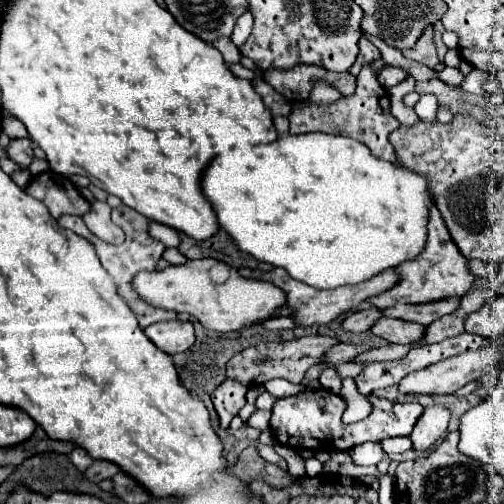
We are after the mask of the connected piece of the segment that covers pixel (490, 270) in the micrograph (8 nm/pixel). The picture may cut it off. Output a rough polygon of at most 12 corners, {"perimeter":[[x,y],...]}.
{"perimeter":[[469,260],[473,276],[495,276],[499,266],[481,260]]}

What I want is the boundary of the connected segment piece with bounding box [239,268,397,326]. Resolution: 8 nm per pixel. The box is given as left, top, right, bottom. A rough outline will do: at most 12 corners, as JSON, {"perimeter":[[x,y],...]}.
{"perimeter":[[283,268],[243,278],[265,280],[287,294],[297,326],[327,324],[397,282],[393,268],[371,280],[315,290]]}

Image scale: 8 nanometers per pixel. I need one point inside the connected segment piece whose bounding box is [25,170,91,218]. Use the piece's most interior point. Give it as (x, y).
(57, 192)

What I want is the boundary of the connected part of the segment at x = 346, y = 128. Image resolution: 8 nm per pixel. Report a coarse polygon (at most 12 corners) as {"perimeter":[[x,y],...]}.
{"perimeter":[[369,66],[341,104],[295,104],[293,134],[347,134],[399,164],[389,134],[401,126]]}

